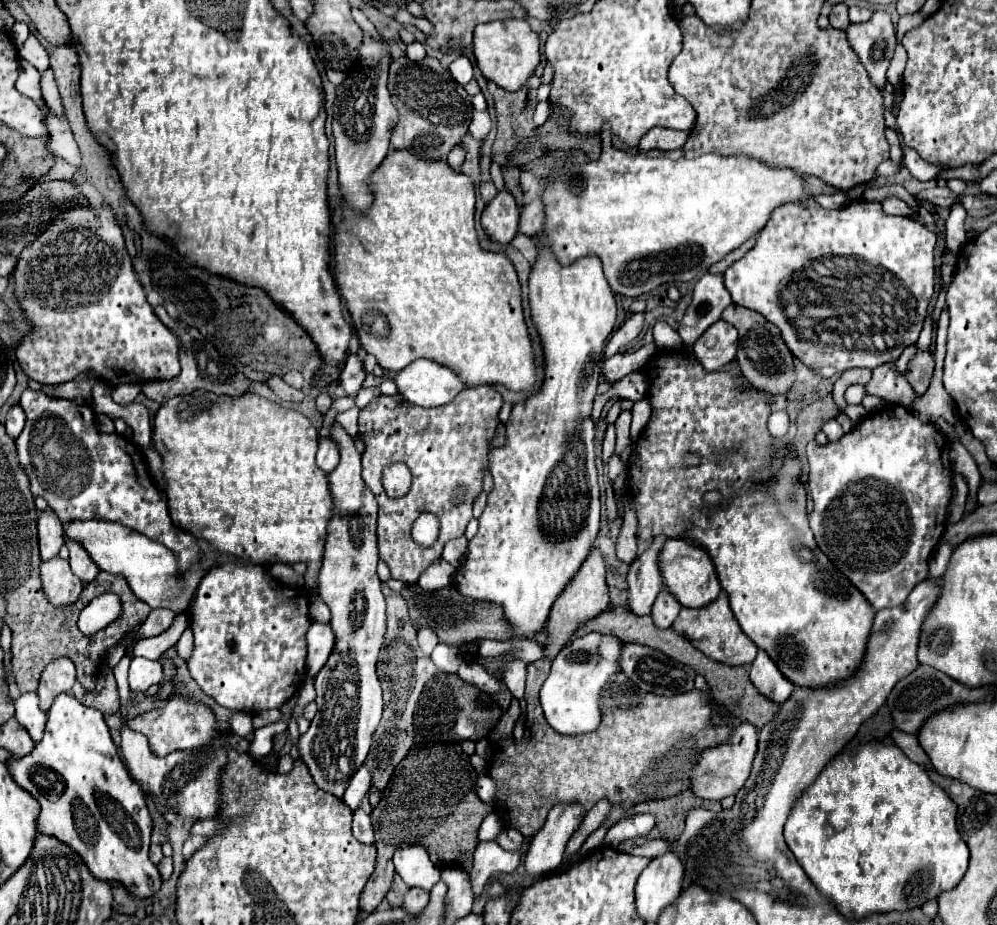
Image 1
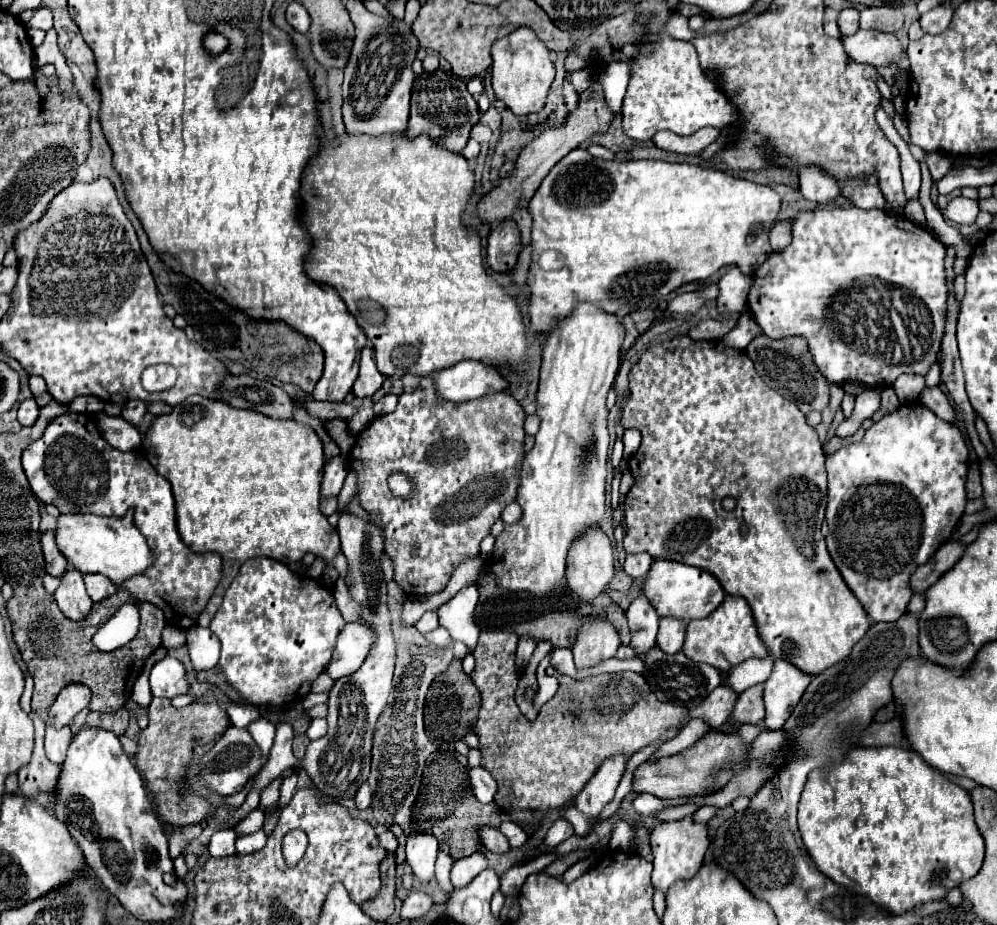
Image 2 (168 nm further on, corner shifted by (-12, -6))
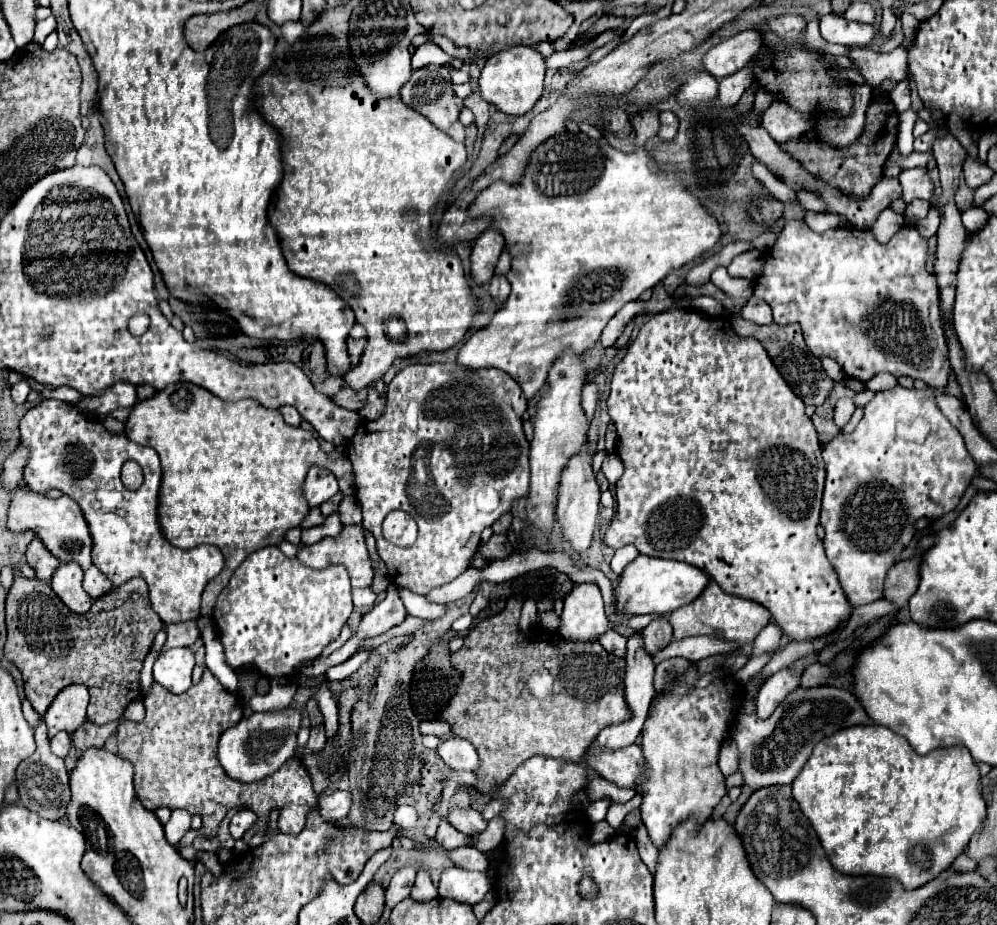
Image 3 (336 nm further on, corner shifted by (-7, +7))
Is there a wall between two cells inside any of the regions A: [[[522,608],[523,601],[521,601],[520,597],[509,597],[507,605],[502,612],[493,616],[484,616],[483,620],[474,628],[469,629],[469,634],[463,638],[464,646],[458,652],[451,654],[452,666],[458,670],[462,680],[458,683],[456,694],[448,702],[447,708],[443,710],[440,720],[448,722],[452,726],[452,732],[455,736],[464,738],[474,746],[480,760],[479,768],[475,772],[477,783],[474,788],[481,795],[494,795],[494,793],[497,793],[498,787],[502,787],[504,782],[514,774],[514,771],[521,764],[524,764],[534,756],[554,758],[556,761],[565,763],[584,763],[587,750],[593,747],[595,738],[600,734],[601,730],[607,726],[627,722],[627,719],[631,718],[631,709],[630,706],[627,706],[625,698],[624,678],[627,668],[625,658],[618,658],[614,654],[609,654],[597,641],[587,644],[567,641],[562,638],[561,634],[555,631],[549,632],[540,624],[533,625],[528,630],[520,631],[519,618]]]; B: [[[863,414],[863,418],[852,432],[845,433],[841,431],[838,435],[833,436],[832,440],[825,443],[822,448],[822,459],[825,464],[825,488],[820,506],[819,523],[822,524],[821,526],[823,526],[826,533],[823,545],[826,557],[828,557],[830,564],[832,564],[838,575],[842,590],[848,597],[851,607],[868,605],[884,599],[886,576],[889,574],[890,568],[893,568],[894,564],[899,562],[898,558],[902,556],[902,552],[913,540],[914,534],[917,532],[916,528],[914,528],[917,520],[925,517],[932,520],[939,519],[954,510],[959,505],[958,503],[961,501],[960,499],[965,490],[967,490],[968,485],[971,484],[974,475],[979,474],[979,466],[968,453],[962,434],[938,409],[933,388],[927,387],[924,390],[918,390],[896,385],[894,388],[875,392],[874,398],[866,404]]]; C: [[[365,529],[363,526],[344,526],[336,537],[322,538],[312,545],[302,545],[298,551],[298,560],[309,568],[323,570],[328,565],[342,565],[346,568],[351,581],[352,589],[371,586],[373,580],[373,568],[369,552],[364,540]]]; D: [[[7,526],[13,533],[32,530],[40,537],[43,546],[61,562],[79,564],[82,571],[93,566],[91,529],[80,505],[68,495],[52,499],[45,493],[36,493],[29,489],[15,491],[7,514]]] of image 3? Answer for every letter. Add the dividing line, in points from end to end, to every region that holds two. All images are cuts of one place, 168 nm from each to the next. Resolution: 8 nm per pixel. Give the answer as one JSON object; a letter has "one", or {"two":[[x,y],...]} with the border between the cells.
{"A":"one","B":"one","C":"one","D":"one"}

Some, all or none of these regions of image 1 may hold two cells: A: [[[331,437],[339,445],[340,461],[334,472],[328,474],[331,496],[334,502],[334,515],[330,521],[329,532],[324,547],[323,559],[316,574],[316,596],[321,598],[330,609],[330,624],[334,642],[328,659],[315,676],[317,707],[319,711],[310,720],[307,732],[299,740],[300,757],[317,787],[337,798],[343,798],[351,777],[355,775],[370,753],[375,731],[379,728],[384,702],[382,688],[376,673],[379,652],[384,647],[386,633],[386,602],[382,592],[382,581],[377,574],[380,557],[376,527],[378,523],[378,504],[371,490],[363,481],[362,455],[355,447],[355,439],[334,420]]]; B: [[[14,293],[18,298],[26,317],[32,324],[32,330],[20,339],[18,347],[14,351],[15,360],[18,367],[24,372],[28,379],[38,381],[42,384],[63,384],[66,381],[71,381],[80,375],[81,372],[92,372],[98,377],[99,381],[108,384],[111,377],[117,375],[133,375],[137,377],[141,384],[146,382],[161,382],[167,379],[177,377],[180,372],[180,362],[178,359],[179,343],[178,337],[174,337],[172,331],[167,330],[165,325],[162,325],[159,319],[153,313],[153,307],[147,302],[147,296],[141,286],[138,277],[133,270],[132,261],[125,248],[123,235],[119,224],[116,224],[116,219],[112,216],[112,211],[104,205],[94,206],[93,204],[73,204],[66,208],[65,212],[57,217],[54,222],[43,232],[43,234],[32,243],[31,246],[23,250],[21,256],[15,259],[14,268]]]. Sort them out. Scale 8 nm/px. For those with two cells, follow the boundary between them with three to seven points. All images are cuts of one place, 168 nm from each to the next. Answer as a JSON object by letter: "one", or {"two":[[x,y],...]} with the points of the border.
{"A":"one","B":"one"}

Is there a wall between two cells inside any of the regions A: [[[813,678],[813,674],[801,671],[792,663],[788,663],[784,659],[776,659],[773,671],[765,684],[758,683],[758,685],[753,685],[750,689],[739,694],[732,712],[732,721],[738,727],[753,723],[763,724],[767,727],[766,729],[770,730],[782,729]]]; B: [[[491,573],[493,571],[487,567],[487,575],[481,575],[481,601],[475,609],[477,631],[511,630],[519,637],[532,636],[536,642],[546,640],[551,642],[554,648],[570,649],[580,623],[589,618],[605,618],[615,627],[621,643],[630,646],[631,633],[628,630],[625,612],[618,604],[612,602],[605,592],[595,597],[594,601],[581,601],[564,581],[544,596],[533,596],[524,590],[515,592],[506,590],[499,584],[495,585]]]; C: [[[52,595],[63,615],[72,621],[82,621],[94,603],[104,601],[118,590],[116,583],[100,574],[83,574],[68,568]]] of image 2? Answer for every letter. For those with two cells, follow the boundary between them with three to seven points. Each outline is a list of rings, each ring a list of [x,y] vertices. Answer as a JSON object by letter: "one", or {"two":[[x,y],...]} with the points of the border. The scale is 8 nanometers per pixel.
{"A":{"two":[[764,684],[762,697],[765,713],[761,721],[762,723]]},"B":"one","C":{"two":[[84,574],[83,584],[88,596],[94,602]]}}

